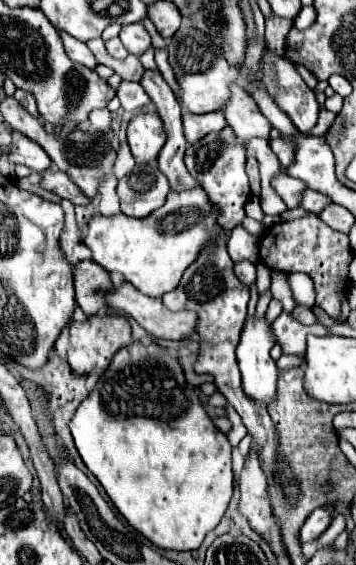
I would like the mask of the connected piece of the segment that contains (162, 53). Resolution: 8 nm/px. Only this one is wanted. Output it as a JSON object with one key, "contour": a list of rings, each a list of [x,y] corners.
{"contour":[[[156,49],[155,50],[155,62],[158,71],[162,73],[162,77],[166,79],[166,83],[172,87],[174,93],[178,93],[178,85],[176,85],[176,79],[172,75],[172,69],[168,65],[168,51],[166,49]]]}

